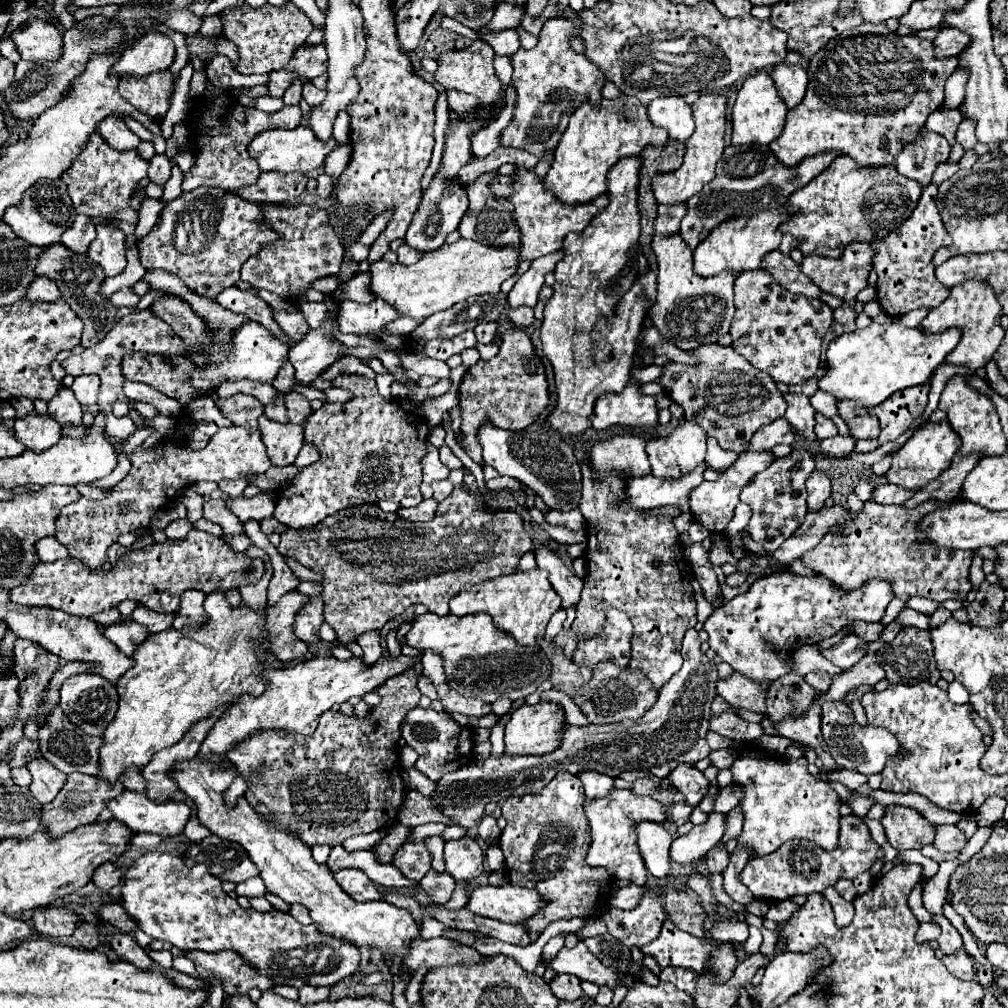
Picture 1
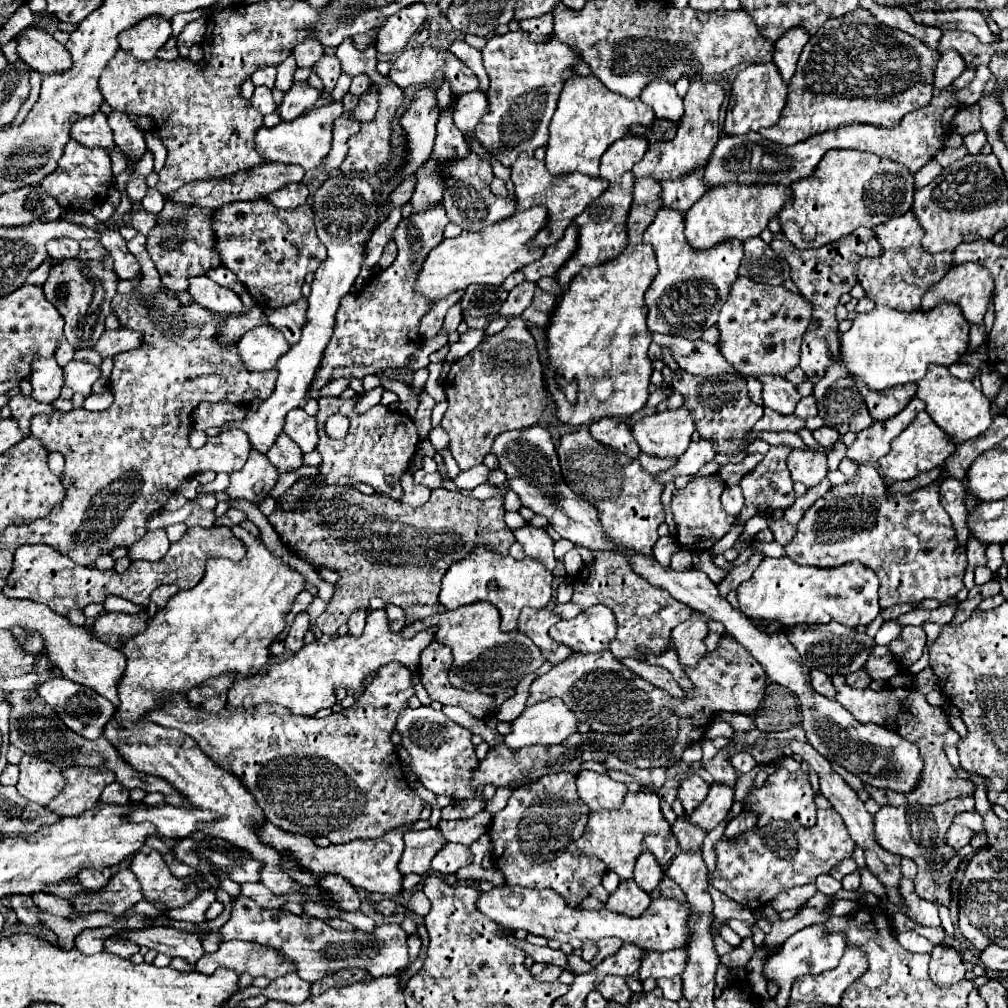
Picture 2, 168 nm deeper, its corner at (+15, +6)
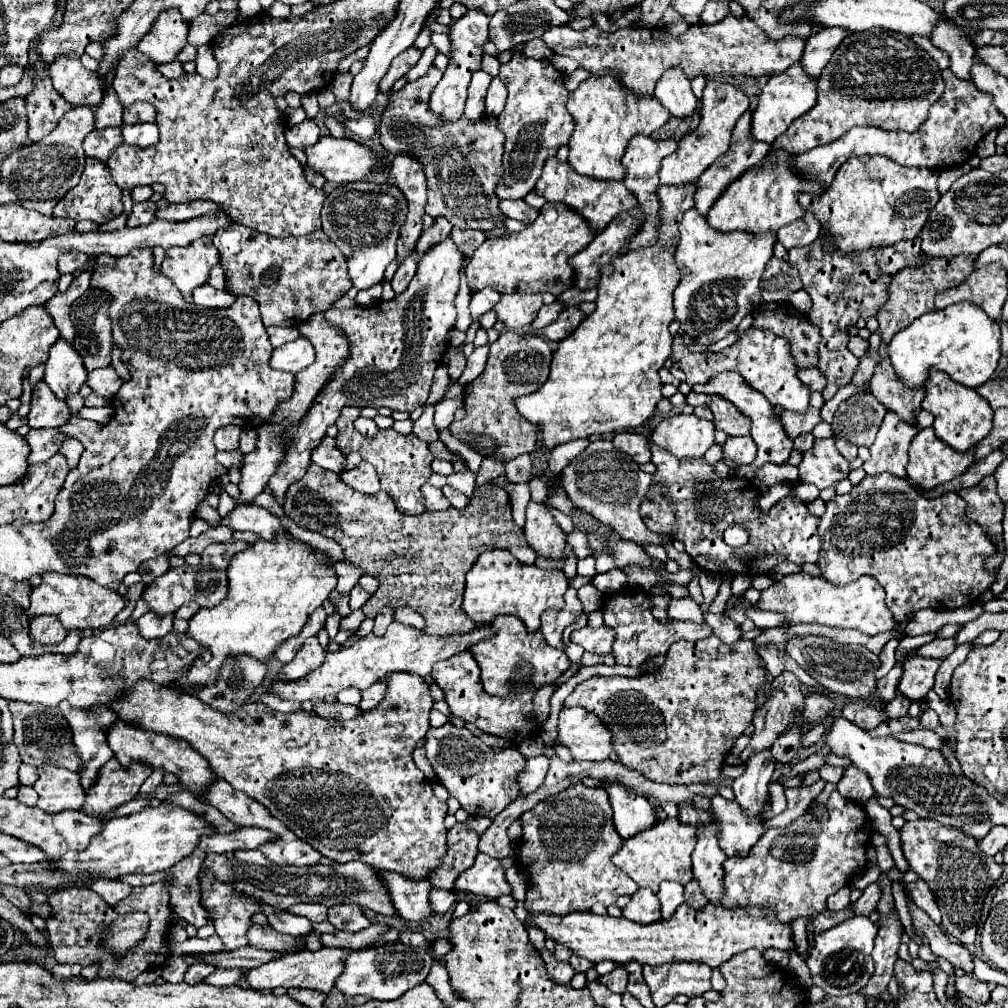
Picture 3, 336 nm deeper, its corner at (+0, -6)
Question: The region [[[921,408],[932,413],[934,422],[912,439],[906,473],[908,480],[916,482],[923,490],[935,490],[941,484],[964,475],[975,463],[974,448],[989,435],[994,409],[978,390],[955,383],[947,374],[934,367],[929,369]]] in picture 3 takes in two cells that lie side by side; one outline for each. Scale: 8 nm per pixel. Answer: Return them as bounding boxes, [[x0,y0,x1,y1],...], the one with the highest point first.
[[921,367,994,451],[906,426,976,490]]

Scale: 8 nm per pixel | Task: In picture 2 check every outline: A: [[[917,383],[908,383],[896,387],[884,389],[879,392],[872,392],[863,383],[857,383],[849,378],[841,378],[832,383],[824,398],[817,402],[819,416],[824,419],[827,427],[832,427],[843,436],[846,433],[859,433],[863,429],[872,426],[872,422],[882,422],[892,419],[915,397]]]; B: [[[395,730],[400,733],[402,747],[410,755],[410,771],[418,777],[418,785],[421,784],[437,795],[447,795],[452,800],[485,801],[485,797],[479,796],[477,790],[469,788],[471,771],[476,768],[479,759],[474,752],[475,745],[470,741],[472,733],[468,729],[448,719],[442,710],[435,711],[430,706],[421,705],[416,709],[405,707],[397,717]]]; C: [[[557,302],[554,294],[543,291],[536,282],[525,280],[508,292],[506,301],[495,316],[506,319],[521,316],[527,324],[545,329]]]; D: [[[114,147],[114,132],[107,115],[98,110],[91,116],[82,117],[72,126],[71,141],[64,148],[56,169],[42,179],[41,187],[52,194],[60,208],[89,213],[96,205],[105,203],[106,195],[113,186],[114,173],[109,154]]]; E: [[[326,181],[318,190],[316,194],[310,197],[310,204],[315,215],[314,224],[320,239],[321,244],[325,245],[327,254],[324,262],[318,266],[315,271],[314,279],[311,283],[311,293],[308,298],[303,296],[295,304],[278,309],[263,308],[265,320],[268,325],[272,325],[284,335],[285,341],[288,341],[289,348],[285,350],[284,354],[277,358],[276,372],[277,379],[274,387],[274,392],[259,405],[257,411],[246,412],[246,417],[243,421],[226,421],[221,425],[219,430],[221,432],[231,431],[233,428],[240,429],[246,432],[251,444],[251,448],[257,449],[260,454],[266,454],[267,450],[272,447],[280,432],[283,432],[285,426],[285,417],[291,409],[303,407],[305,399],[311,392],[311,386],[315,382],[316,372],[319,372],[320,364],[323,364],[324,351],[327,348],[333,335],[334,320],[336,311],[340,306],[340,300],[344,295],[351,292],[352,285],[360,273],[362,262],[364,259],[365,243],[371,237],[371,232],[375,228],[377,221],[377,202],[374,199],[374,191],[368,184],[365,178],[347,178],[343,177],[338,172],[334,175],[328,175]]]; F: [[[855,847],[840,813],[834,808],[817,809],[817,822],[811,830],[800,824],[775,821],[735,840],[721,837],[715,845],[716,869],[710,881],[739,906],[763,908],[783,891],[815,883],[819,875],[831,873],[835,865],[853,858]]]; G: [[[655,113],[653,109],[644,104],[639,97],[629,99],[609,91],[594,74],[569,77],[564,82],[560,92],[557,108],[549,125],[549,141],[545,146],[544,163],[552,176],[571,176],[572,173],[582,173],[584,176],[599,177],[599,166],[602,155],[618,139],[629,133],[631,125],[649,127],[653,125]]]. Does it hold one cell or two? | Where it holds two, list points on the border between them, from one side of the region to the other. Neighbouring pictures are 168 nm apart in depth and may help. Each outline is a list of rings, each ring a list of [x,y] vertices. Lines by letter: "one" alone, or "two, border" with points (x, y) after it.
A: two, border (858, 383), (857, 387), (860, 395), (863, 398), (869, 417), (873, 421)
B: one
C: two, border (537, 286), (533, 289), (530, 303), (521, 315)
D: two, border (71, 140), (76, 140), (89, 147), (106, 148), (109, 151)
E: two, border (307, 298), (304, 323), (300, 327), (298, 339), (289, 346)
F: one
G: one

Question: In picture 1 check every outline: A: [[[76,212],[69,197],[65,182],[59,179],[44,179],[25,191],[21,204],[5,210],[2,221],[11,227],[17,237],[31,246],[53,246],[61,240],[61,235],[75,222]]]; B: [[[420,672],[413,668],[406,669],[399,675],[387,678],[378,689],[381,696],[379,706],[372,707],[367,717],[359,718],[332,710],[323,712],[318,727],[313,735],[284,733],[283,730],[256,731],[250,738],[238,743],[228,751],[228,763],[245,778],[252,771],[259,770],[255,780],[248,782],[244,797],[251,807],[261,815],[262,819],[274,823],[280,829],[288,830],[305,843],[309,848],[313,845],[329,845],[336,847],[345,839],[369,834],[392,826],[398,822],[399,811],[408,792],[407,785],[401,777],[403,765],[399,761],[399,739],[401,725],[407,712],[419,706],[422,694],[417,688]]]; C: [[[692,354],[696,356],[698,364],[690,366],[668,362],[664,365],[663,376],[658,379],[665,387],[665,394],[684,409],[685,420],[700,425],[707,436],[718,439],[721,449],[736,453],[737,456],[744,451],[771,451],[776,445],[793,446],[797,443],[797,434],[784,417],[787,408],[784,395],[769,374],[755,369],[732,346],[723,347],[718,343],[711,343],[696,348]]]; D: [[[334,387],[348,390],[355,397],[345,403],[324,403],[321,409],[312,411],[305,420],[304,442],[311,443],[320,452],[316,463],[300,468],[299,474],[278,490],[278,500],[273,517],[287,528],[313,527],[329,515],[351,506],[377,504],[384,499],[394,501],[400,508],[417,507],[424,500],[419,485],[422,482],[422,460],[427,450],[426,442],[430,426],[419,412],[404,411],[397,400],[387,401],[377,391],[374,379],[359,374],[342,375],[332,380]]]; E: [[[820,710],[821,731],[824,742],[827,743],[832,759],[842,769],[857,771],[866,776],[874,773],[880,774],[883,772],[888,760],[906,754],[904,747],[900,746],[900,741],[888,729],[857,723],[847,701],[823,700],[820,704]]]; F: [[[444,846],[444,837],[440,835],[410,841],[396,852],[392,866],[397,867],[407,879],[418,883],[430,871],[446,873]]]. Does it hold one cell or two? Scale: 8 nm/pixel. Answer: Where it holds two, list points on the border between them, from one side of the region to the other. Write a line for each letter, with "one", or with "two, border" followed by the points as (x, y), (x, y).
A: one
B: one
C: two, border (783, 416), (763, 424), (751, 436), (747, 443), (748, 450)
D: one
E: one
F: two, border (424, 840), (423, 842), (431, 858), (431, 870)

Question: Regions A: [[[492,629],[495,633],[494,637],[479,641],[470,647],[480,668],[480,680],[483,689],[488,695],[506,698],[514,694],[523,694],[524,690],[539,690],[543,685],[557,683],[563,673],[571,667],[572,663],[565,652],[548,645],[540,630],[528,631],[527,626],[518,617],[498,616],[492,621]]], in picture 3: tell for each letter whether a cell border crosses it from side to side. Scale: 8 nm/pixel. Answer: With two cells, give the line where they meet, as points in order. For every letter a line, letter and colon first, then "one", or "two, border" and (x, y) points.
A: one

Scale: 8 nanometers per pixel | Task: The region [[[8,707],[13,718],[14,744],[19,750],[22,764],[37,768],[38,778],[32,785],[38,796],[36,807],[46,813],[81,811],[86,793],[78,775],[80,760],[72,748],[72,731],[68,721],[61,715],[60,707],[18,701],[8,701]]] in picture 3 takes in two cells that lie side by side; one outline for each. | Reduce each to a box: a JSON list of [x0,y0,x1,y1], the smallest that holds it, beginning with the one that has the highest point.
[[8,701,80,772],[32,765,86,813]]

